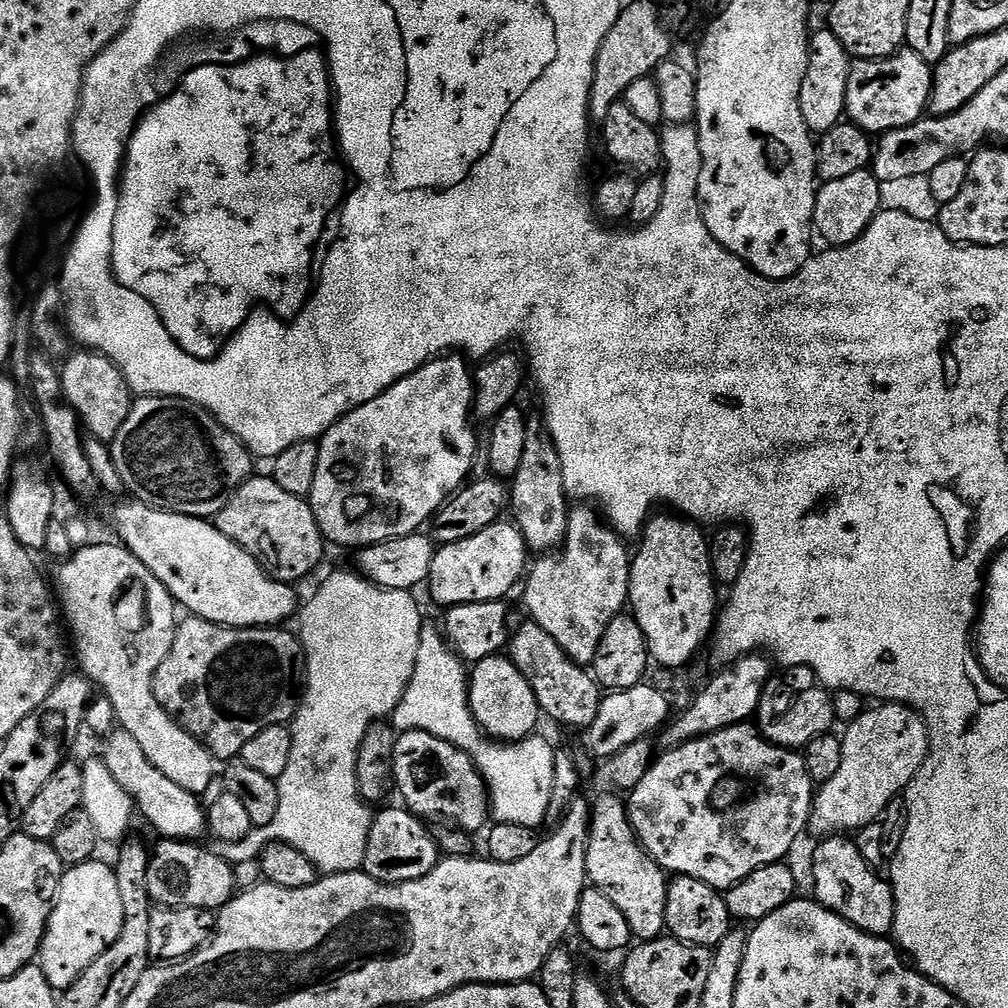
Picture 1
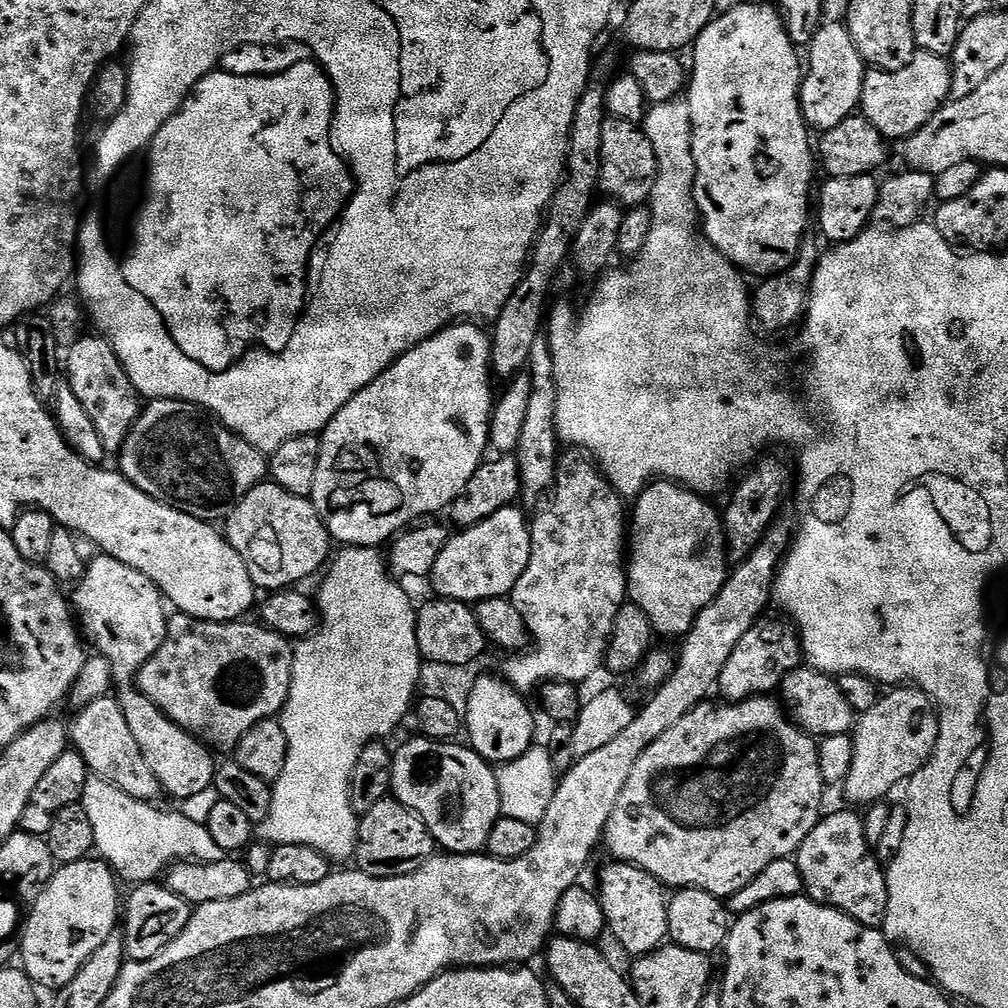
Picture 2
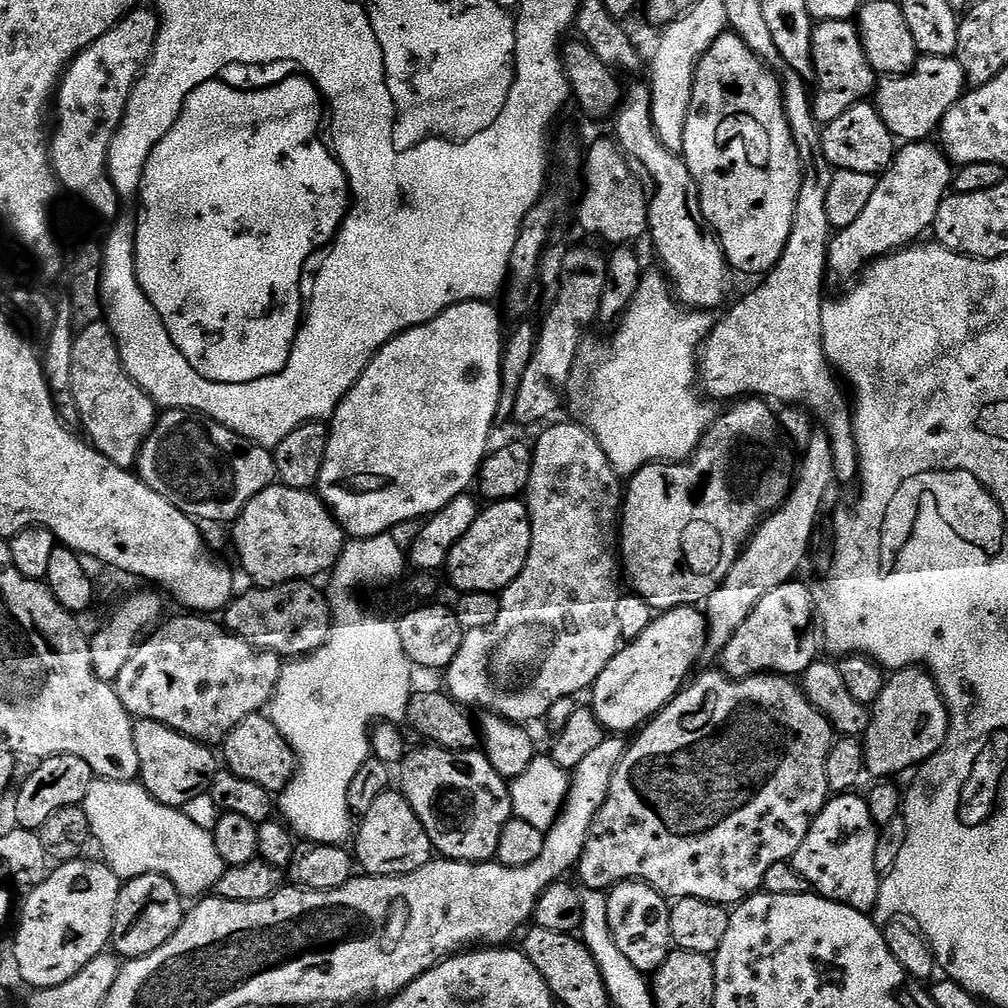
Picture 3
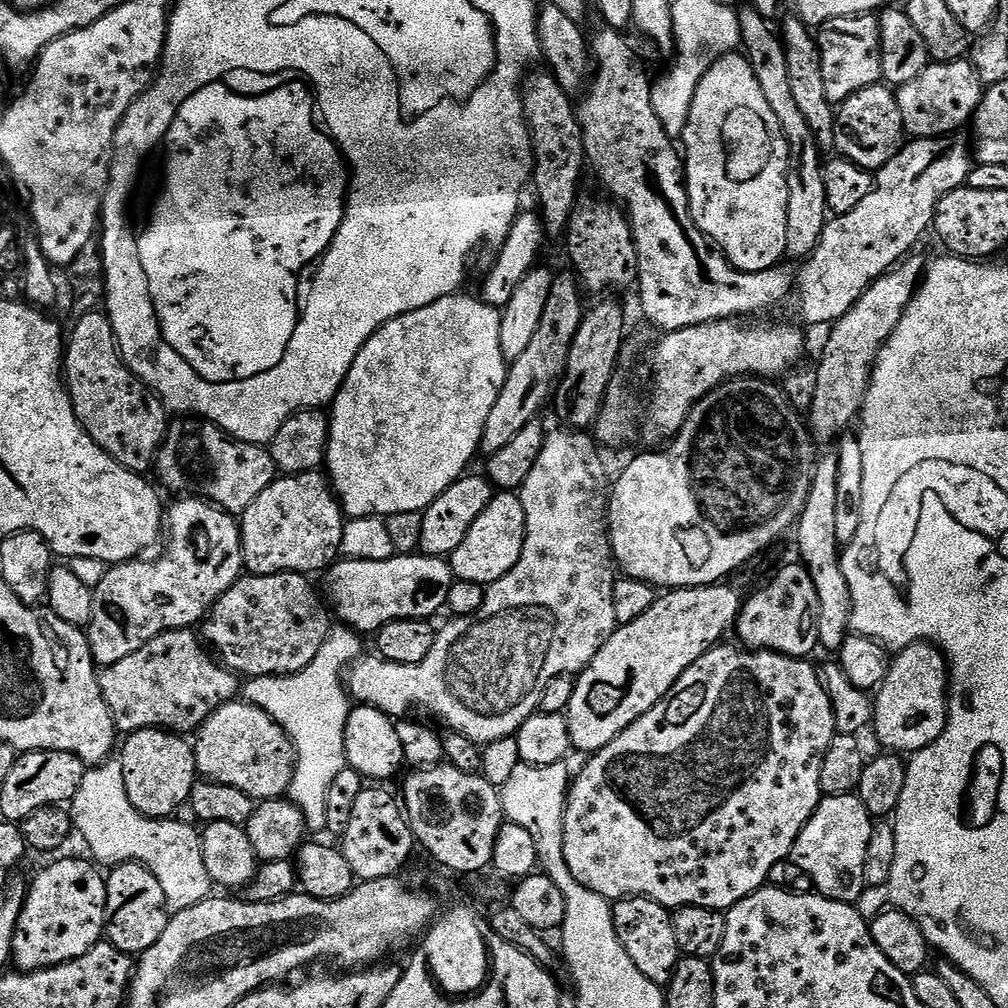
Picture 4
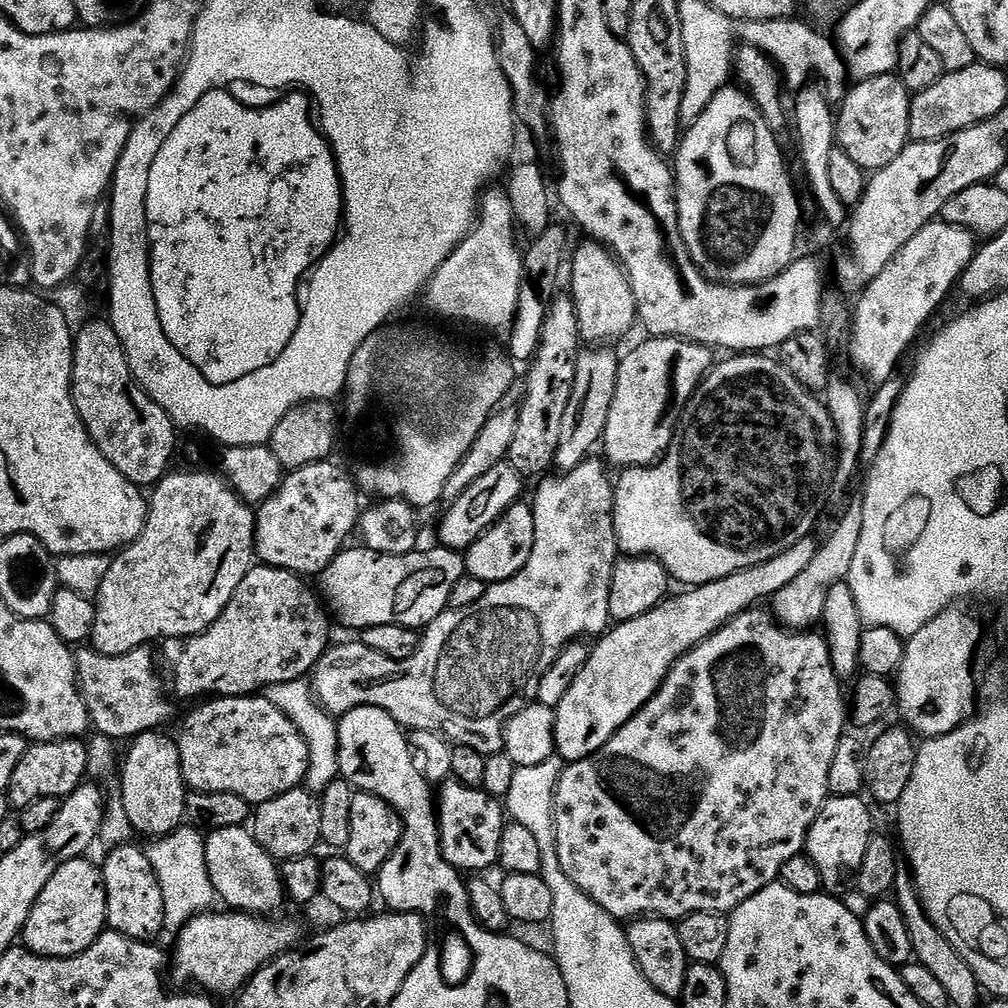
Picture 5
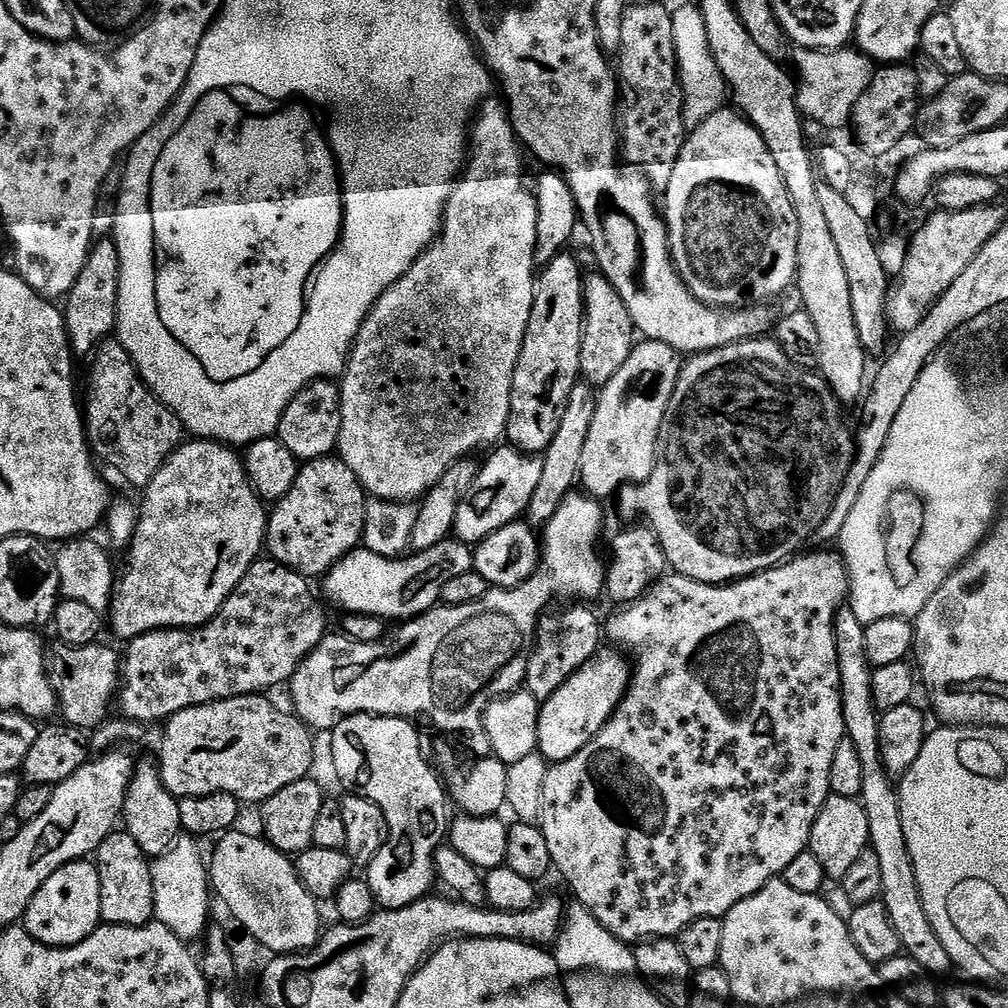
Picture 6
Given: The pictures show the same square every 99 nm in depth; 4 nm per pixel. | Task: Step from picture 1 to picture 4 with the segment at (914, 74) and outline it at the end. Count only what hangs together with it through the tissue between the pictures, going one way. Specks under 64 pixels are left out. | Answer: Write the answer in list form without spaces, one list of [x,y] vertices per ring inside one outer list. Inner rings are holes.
[[[971,59],[932,62],[914,82],[906,82],[895,89],[898,110],[902,112],[905,133],[909,137],[930,141],[936,136],[952,136],[964,123],[976,115],[976,108],[984,99],[985,85],[980,83]]]

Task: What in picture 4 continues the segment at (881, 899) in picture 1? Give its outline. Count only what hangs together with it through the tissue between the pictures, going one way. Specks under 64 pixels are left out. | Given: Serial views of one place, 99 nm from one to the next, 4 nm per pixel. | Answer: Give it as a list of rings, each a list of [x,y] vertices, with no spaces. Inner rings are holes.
[[[859,795],[824,796],[810,818],[810,822],[798,834],[792,847],[791,860],[806,874],[810,874],[813,889],[828,900],[855,905],[866,890],[866,850],[870,846],[870,834],[874,827],[874,817],[866,810]]]

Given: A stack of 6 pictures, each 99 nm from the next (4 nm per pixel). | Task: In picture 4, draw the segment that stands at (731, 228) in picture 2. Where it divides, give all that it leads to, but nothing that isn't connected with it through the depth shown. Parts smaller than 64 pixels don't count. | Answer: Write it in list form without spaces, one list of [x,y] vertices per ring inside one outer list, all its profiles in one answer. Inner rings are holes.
[[[729,54],[718,58],[706,70],[702,82],[698,82],[698,90],[694,94],[694,102],[690,106],[690,118],[688,125],[684,128],[682,137],[684,175],[688,186],[688,201],[694,222],[700,231],[708,237],[709,241],[724,257],[729,260],[740,272],[765,272],[777,267],[780,259],[786,256],[786,214],[788,213],[788,147],[778,126],[778,118],[774,118],[774,110],[770,110],[770,102],[766,102],[766,94],[762,94],[762,86],[758,84],[758,78],[754,78],[754,70],[750,62],[742,54]]]

